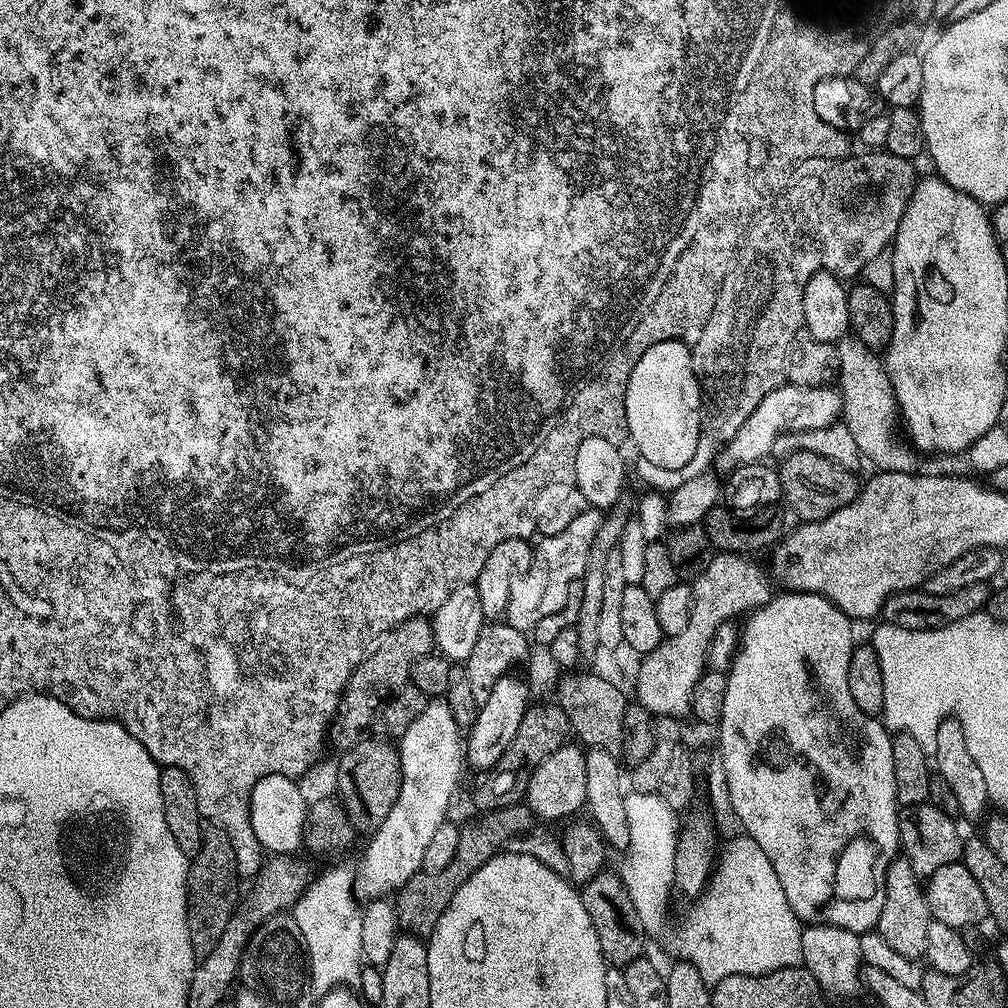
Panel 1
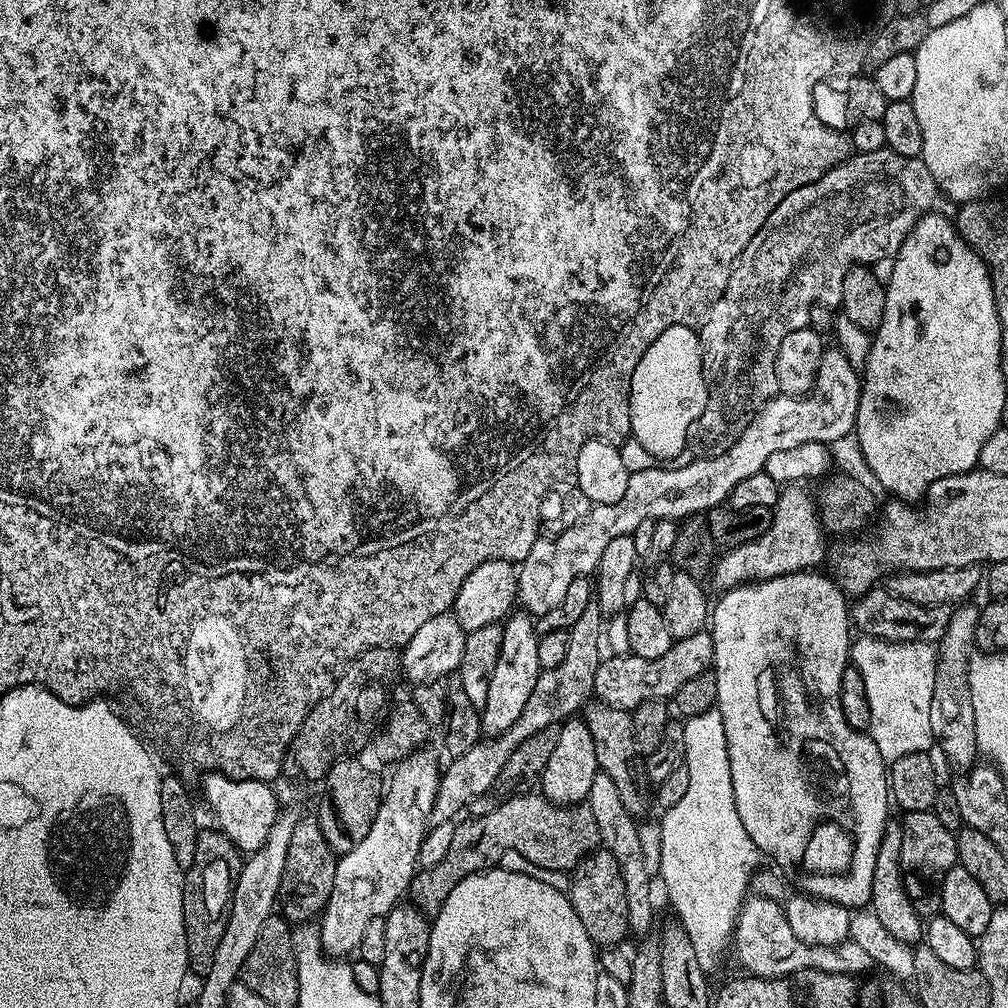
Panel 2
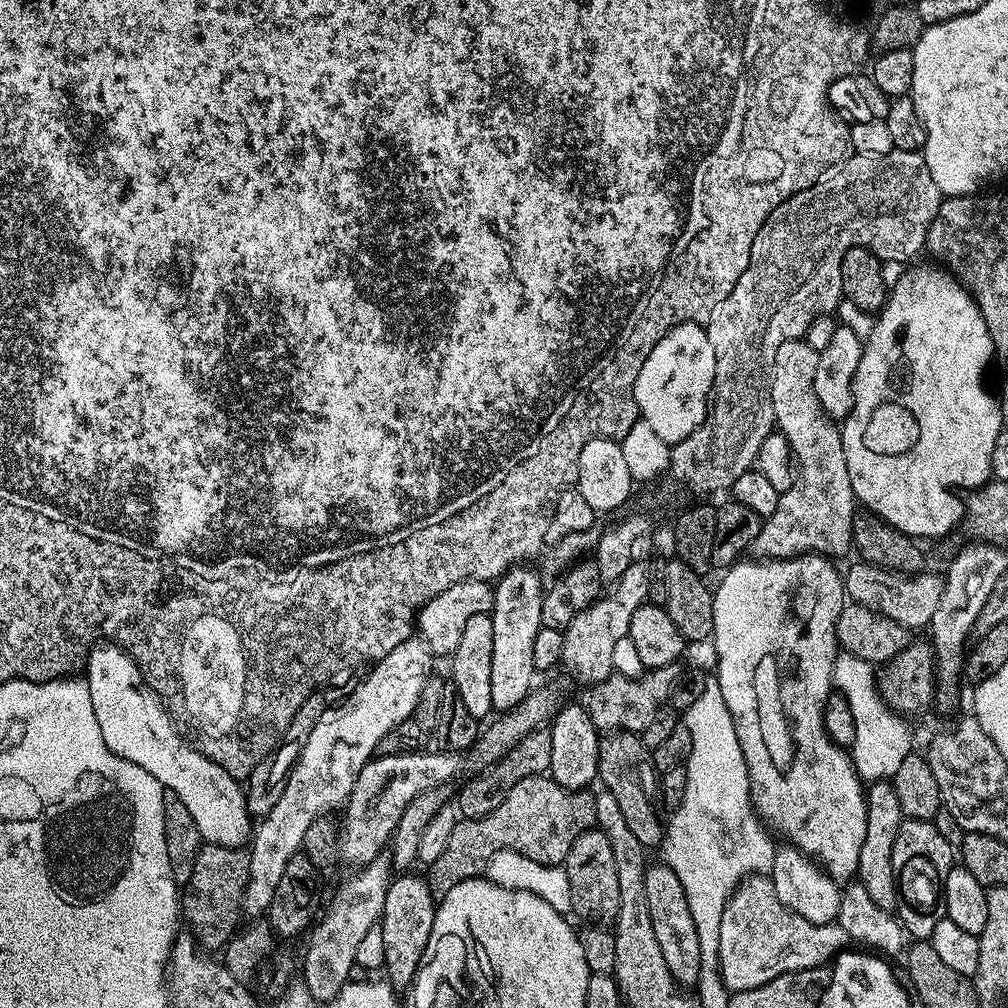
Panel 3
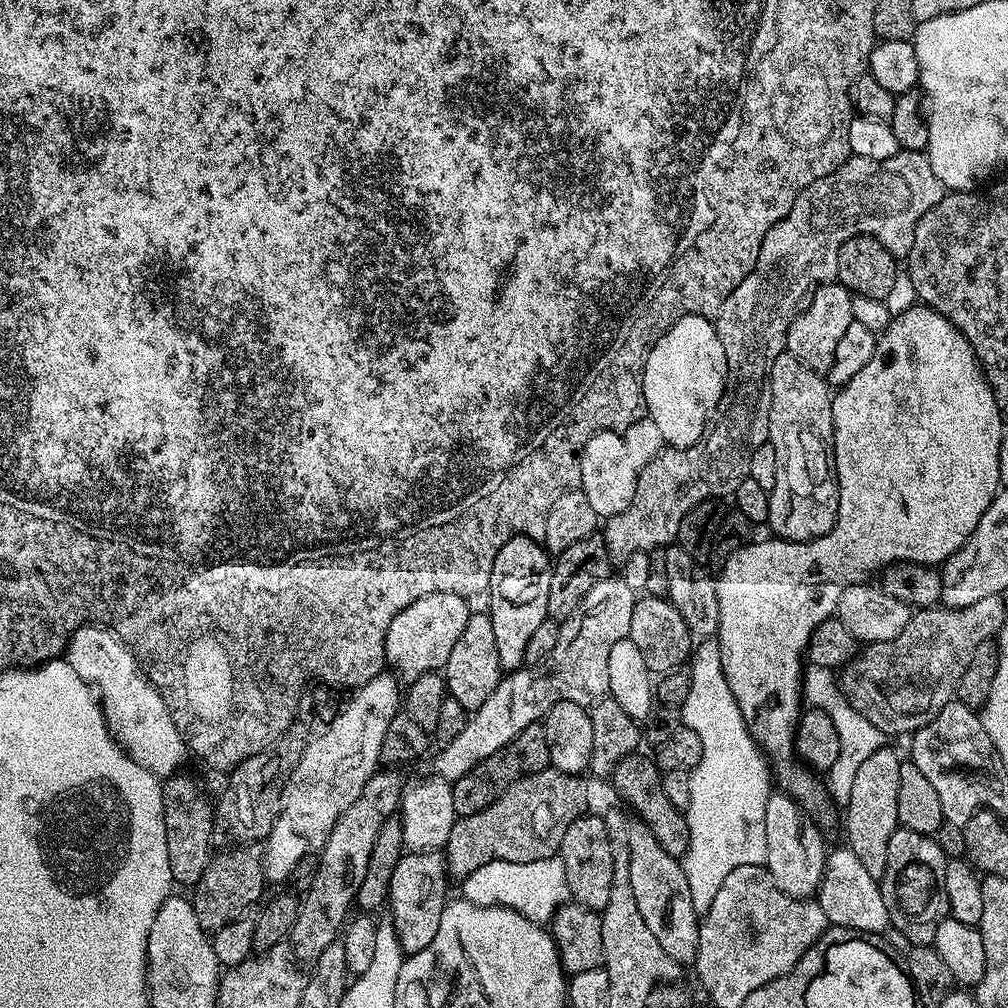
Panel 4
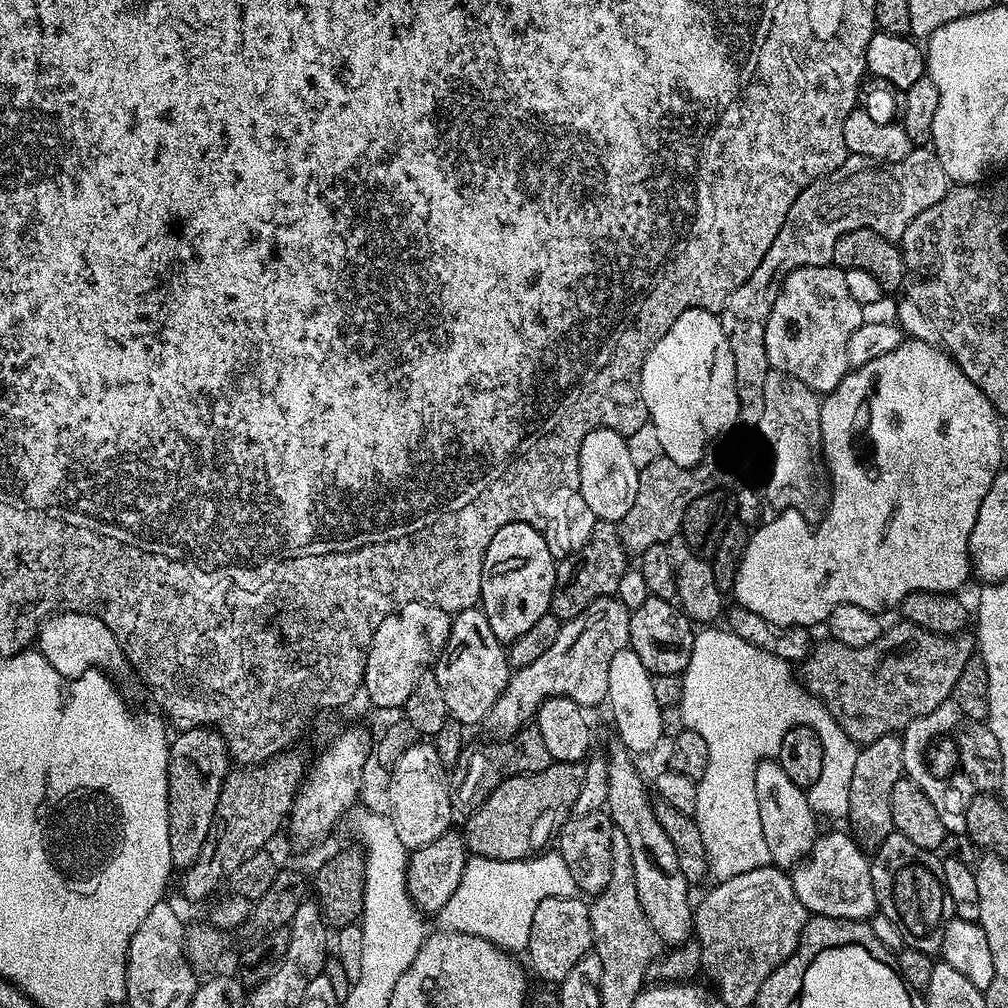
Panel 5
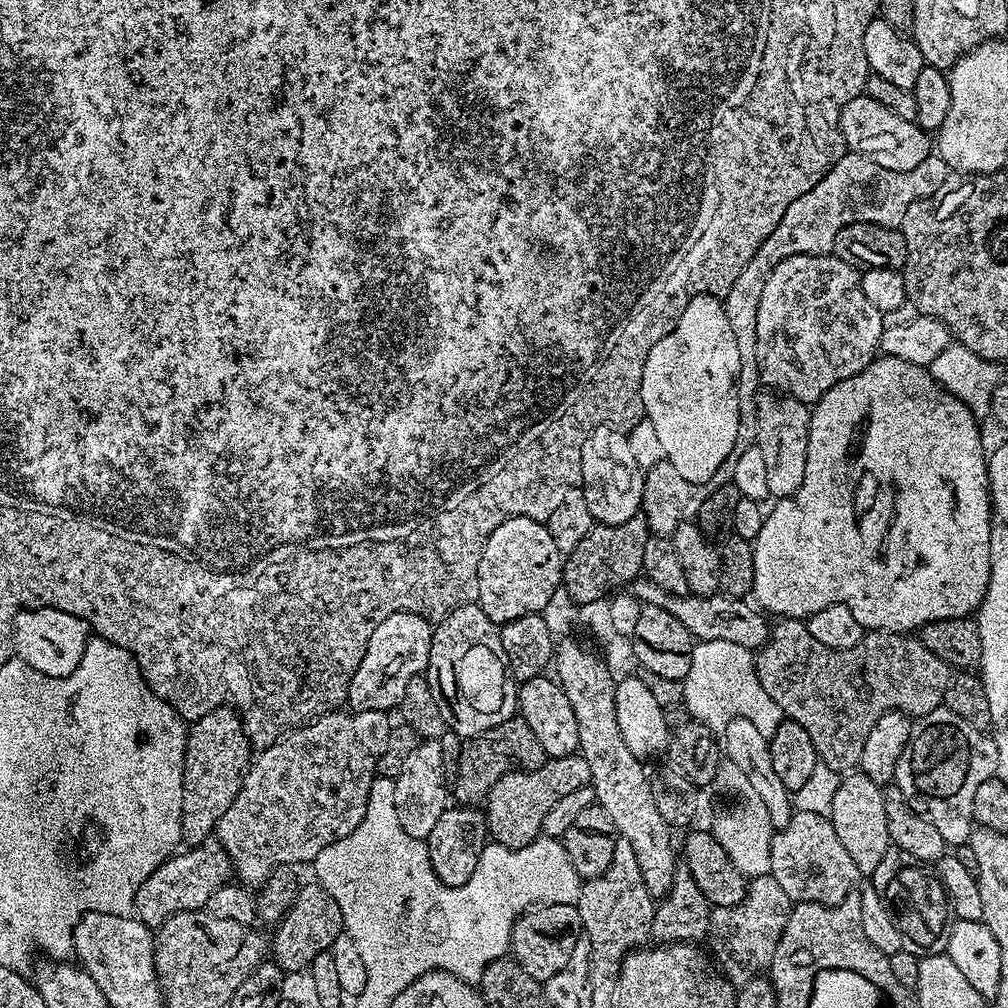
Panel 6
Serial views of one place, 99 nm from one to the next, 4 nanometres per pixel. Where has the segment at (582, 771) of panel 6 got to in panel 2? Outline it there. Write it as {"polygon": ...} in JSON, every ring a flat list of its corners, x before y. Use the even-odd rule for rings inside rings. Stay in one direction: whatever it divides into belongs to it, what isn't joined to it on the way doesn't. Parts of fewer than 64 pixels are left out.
{"polygon":[[533,791,534,793,523,792,501,799,496,808,490,810,485,816,472,816,467,818,468,820,461,819,456,824,454,839,450,842,450,850,446,850,446,858,442,858,442,862,437,862,429,868,420,868,412,877,412,885,408,887,407,895,410,897,411,903,415,904,425,916,435,918,442,910,442,902,446,902,450,890,454,890,454,886,458,886,458,882,462,882,462,878,499,865,503,861,500,859,508,851,525,856,530,863,537,864,540,868,549,868,552,872,568,874,580,865,583,856,601,847,598,822,594,819,588,803,555,804,535,791]]}

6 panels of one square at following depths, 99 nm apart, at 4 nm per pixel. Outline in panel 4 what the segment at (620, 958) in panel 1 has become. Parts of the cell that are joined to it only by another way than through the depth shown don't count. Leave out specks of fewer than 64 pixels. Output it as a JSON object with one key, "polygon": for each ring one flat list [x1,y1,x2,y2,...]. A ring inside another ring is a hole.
{"polygon":[[585,814,570,822,570,830,566,830,562,838,558,855,566,870,569,897,587,908,603,910,606,902,610,902,610,886,614,882,614,854,603,815,592,815]]}

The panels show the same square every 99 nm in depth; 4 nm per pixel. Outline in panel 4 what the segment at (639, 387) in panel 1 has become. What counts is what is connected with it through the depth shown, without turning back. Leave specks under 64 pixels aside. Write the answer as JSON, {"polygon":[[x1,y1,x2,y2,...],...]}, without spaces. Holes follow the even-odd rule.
{"polygon":[[683,316,675,320,656,340,650,350,648,361,644,367,644,406,647,419,658,426,665,445,670,448,689,448,702,438,705,428,710,423,710,413,720,403,724,389,728,383,728,367,726,366,726,350,722,350,722,342,716,333,715,323,707,316]]}

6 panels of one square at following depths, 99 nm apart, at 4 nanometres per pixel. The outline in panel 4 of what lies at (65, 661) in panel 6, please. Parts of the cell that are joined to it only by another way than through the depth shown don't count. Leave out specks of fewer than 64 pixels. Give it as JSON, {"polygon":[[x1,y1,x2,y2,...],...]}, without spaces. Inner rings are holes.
{"polygon":[[86,624,68,637,66,645,66,659,70,666,74,666,74,674,91,684,104,710,104,720,108,724,108,731,112,739,128,753,128,757,147,772,153,772,157,778,167,778,177,775,184,764,184,759,190,756,188,746,180,736,180,731,174,726,174,718,170,718,170,710,158,694,156,687,148,681,148,675,136,661,136,655,128,649,128,645,115,632,95,624]]}

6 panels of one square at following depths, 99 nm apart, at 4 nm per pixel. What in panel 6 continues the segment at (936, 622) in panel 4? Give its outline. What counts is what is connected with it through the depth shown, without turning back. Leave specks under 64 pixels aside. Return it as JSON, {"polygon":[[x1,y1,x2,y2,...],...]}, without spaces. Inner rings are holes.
{"polygon":[[800,618,777,619,767,644,759,649,754,663,766,694,774,698,787,719,798,722,804,727,806,734,810,734,819,759,831,761,841,769,846,768,844,770,859,765,862,746,866,746,866,738,870,735,870,730,874,730,882,714,905,712,913,718,930,714,943,705,948,684,954,675,948,663,938,654,926,650,926,646,915,635,872,630,865,634,858,646,850,646,850,650,830,650,830,646,822,646,822,642,818,642,814,634,810,634,807,623]]}

